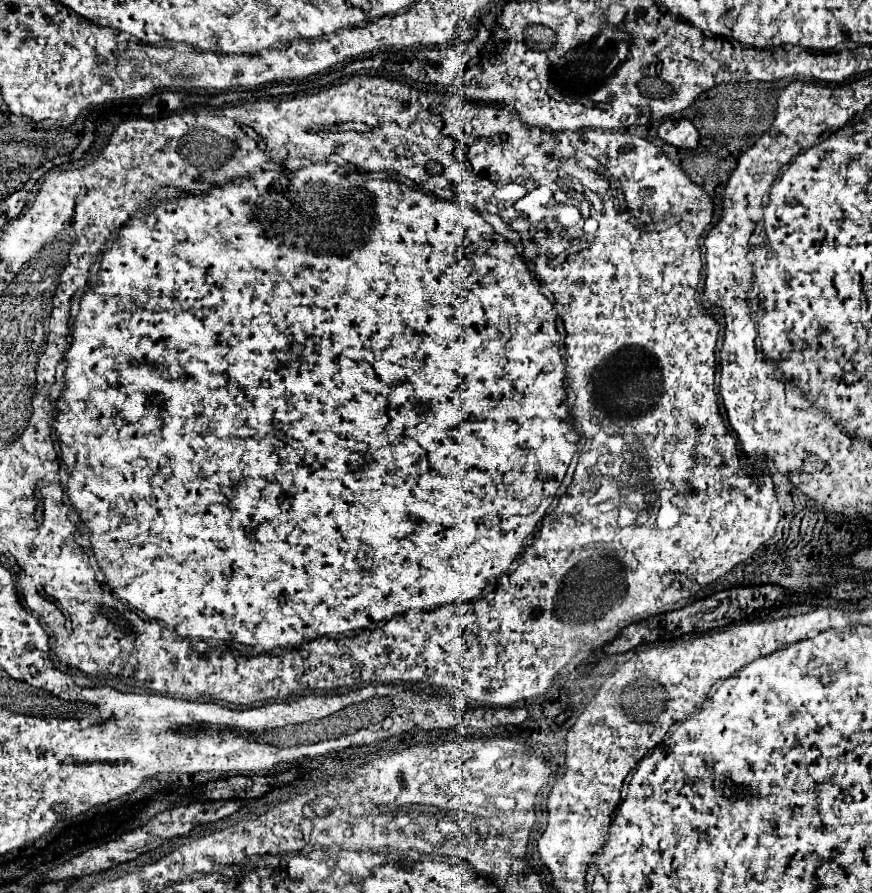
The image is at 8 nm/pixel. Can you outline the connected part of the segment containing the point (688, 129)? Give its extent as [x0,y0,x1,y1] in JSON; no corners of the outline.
[658,118,698,148]

